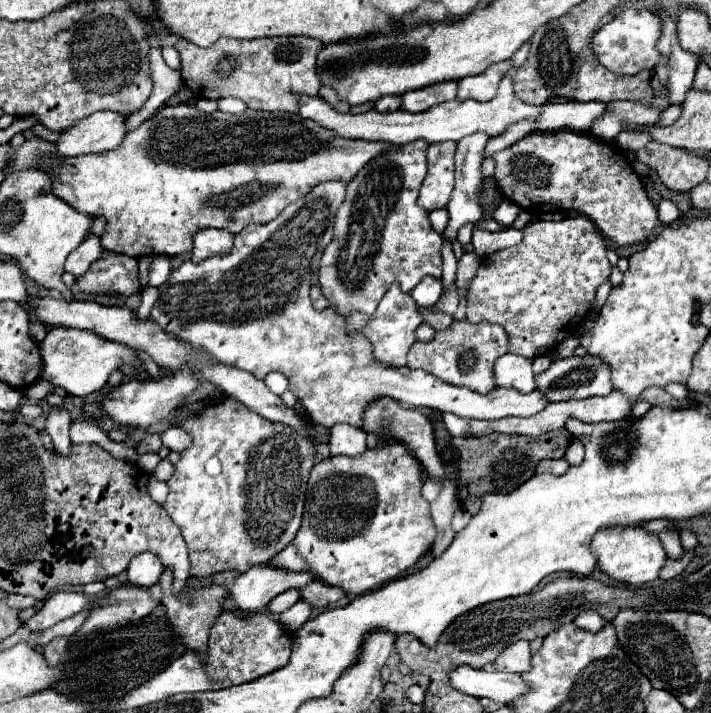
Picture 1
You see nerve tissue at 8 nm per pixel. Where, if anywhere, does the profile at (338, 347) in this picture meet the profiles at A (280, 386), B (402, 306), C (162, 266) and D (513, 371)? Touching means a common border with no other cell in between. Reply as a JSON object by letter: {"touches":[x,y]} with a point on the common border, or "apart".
{"A":{"touches":[279,372]},"B":{"touches":[371,347]},"C":{"touches":[167,280]},"D":{"touches":[515,389]}}

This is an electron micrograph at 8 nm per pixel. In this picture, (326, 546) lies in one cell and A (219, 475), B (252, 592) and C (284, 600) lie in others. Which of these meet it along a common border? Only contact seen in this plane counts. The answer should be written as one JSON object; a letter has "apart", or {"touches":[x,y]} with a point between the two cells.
{"A":{"touches":[293,539]},"B":{"touches":[291,571]},"C":"apart"}

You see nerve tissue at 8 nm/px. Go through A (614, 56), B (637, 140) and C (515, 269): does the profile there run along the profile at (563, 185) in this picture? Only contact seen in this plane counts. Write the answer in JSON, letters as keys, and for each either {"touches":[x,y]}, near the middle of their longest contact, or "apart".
{"A":"apart","B":{"touches":[620,147]},"C":{"touches":[591,221]}}

